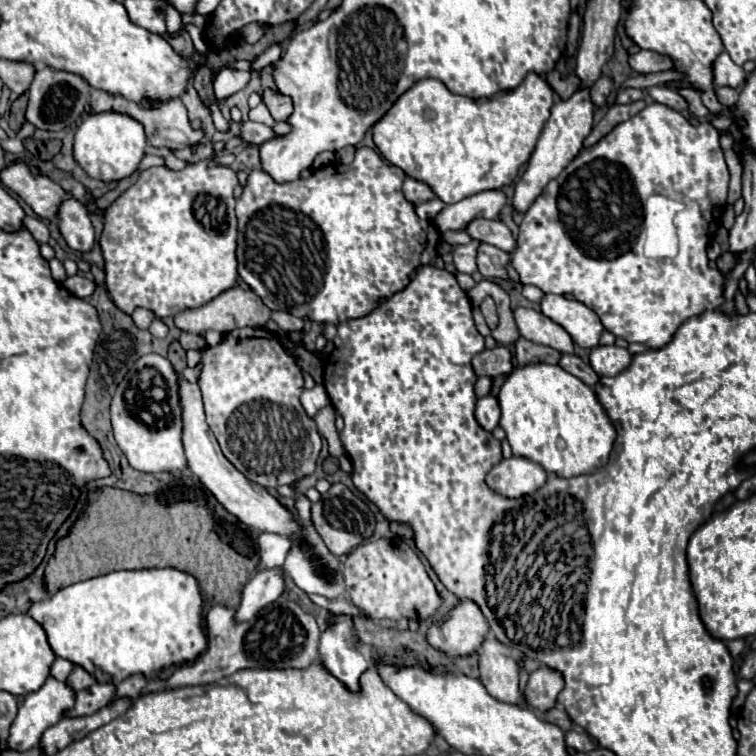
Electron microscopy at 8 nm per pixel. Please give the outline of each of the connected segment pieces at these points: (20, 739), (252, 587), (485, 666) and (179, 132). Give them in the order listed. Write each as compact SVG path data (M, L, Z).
M50 676L50 678L46 680L46 684L44 684L38 692L28 694L28 696L24 698L24 702L20 704L18 716L16 716L16 720L12 722L10 736L8 736L8 740L2 744L2 750L26 752L26 750L34 748L34 746L40 742L44 730L50 728L52 724L56 724L58 720L62 720L62 718L72 710L74 700L76 700L74 696L76 696L76 694L74 694L74 690L72 690L72 686L70 686L68 682L60 682L60 680L56 680L56 678Z
M282 568L260 570L242 590L240 604L234 612L236 622L252 620L266 604L274 602L284 592L284 572Z
M492 634L478 650L480 680L486 690L500 702L526 708L526 700L518 688L518 666L510 648L500 644Z
M92 90L90 92L90 100L88 100L88 110L90 112L120 112L120 114L126 114L134 120L138 120L142 126L144 126L144 132L146 132L146 140L156 146L156 148L170 148L170 150L180 150L180 148L186 148L186 146L192 146L196 144L204 134L202 130L194 130L188 122L188 114L186 114L186 108L182 104L182 100L168 100L166 104L160 104L158 108L142 108L138 104L134 104L132 100L126 100L124 96L112 96L112 94L106 94L102 90Z

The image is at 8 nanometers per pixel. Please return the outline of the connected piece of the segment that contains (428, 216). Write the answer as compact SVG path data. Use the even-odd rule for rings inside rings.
M434 198L434 200L428 200L426 204L420 204L416 206L416 214L422 218L422 220L434 220L434 216L444 208L442 200Z

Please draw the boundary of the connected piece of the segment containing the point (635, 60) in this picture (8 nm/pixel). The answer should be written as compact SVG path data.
M640 50L638 54L632 54L628 58L628 64L634 72L638 74L652 74L652 72L662 72L672 68L672 60L666 56L660 56L650 50Z

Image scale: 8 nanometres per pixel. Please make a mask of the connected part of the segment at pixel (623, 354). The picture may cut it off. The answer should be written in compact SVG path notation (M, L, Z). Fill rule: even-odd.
M596 346L590 352L590 364L598 376L616 376L632 362L628 350L618 346Z

